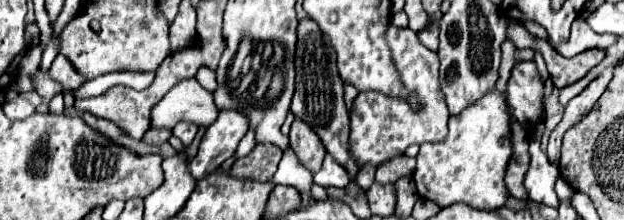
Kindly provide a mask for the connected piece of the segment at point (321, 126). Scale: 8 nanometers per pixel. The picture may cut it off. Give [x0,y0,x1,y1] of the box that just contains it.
[291,18,357,176]

